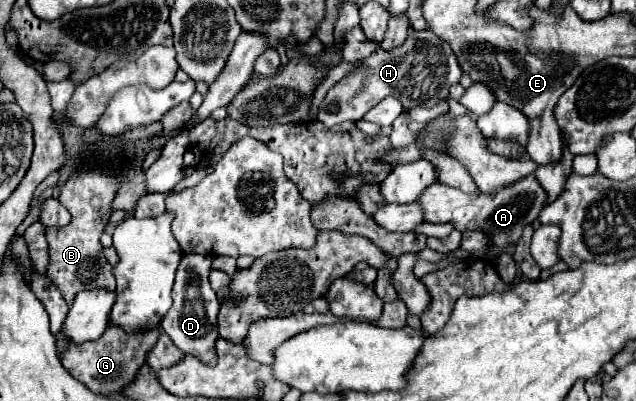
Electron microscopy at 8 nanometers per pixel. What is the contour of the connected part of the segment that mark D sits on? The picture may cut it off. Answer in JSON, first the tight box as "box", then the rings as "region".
{"box":[162,255,220,363],"region":[[[182,255],[182,261],[176,271],[176,283],[172,289],[174,305],[166,313],[162,321],[162,331],[170,335],[176,347],[180,347],[184,353],[198,357],[200,361],[212,361],[216,363],[216,351],[214,343],[218,337],[218,311],[220,303],[216,301],[216,293],[212,291],[208,283],[208,273],[210,273],[210,263],[212,257],[208,255]]]}

